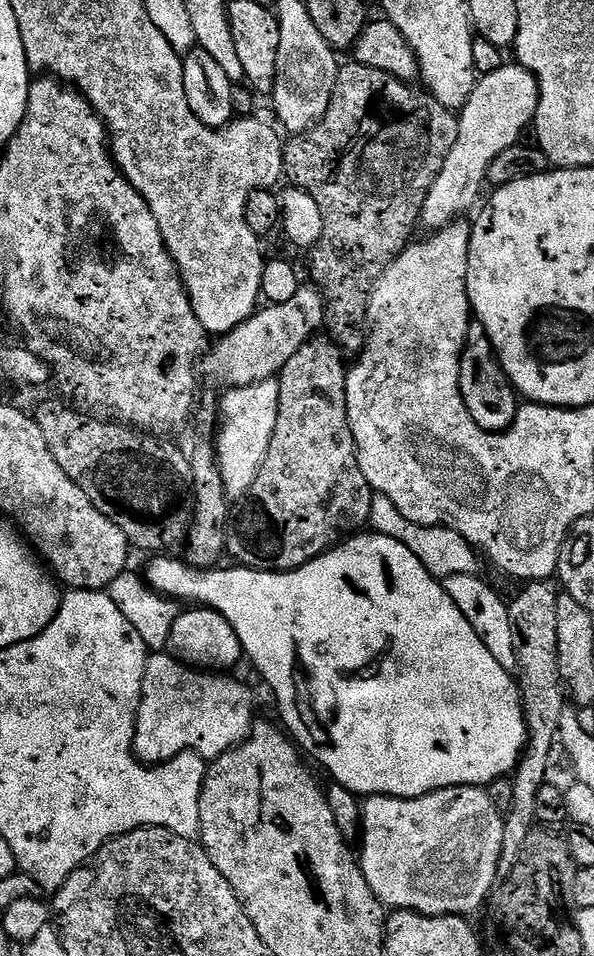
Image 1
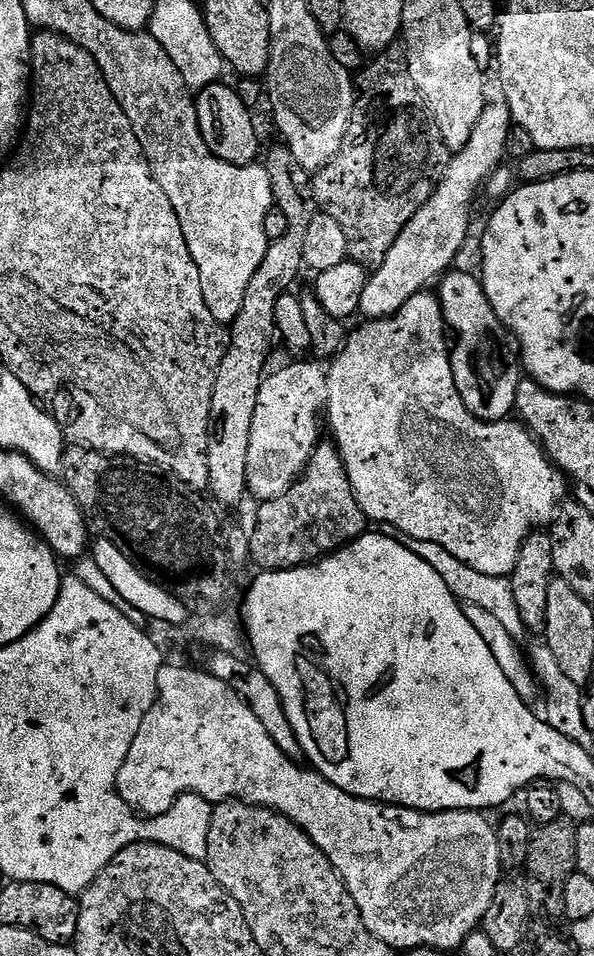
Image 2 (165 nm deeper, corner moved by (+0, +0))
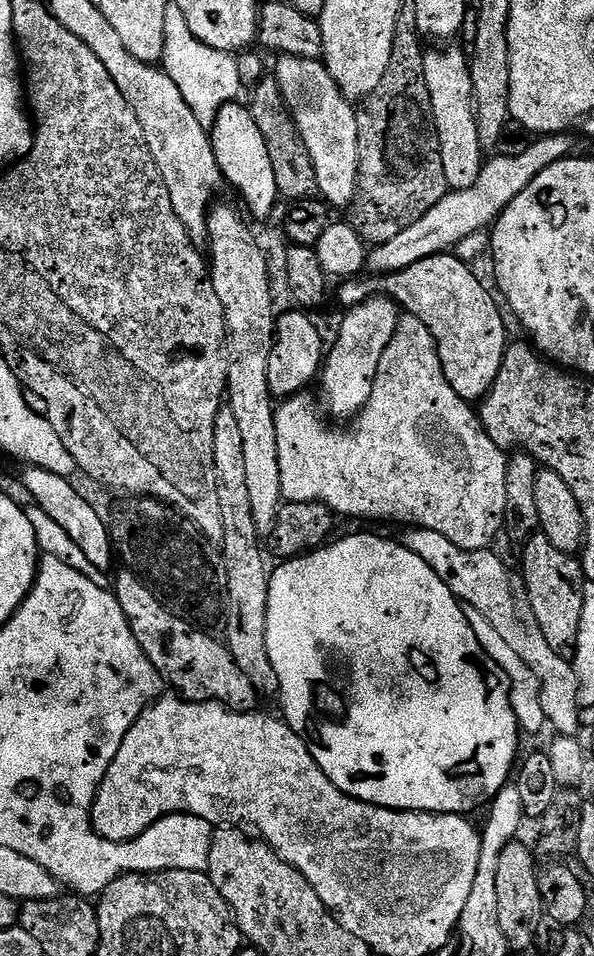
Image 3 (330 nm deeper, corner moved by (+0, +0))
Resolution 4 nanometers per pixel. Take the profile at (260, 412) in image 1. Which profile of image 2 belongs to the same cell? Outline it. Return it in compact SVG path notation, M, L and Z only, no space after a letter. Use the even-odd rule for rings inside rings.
M428 290L415 292L409 300L405 301L400 308L396 309L393 315L387 318L372 318L367 322L364 322L364 325L362 325L361 328L353 334L353 336L351 333L351 335L344 340L340 351L337 352L335 356L331 357L329 364L332 365L330 365L329 368L327 368L324 364L319 364L319 362L324 362L316 359L317 361L308 360L305 364L288 364L285 368L278 369L277 372L269 371L267 375L265 375L263 382L260 383L260 389L258 390L258 404L254 406L254 420L250 422L250 440L248 442L248 449L246 450L246 478L248 479L248 492L251 493L251 495L256 495L258 498L257 501L263 502L284 492L288 485L290 485L291 482L300 475L303 467L308 463L309 456L312 455L313 450L316 449L318 441L321 439L320 411L324 408L325 414L328 415L328 428L332 431L333 437L331 436L331 439L334 441L337 450L340 452L340 457L344 463L346 474L350 478L350 486L354 490L358 506L364 511L364 515L369 521L377 520L380 524L389 524L390 527L397 528L397 530L392 530L395 530L401 537L407 538L408 540L425 540L426 542L434 542L438 546L442 546L446 550L450 550L450 554L454 554L454 558L458 558L458 562L466 562L466 566L470 566L470 570L478 570L478 574L507 577L514 570L514 562L518 558L518 550L520 549L525 537L527 537L532 531L533 526L547 525L552 519L552 511L556 509L557 503L565 499L566 492L564 492L564 484L566 488L566 477L564 473L561 472L551 460L549 460L547 452L545 452L542 445L540 445L540 441L537 440L536 437L524 427L523 423L521 423L519 419L509 418L507 420L479 420L466 406L466 402L462 402L462 398L458 394L458 386L454 382L452 354L450 351L450 337L444 326L444 315L440 313L440 301L435 295L433 295L433 293L431 296L429 292L430 291Z

